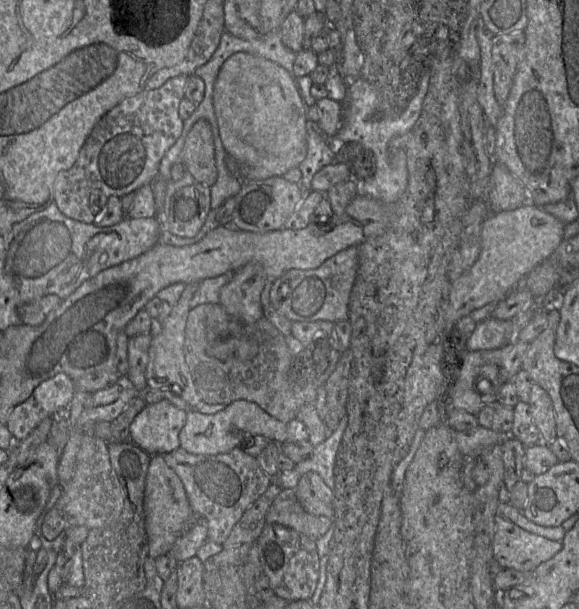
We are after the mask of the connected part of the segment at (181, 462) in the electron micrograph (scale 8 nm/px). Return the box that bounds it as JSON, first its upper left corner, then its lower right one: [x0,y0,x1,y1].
[163,447,273,544]

